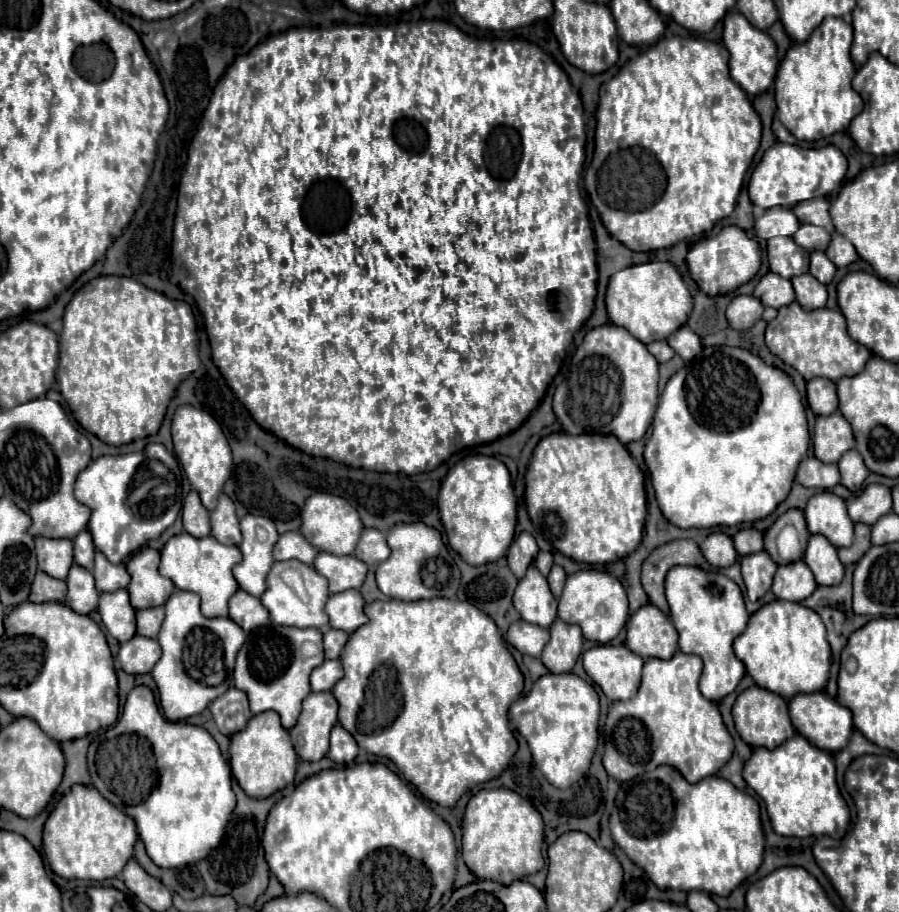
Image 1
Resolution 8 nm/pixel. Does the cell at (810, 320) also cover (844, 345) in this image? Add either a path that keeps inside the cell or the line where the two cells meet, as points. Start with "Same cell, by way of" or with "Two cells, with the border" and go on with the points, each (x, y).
Same cell, by way of (832, 314)

